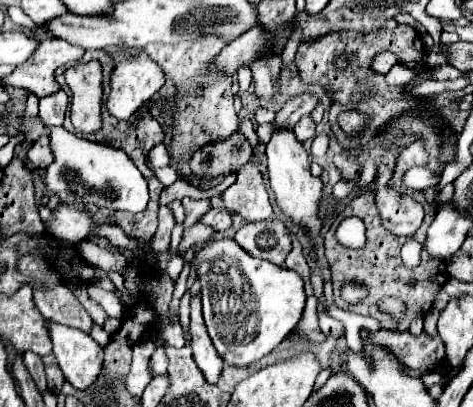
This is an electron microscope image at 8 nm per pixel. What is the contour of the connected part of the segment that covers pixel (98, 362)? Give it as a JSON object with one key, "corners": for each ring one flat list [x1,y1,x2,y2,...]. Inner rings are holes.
{"corners":[[47,321,53,355,59,361,59,367,65,379,85,391,99,377,103,365,103,349,93,341,91,335,83,335,83,331,73,327,63,327]]}

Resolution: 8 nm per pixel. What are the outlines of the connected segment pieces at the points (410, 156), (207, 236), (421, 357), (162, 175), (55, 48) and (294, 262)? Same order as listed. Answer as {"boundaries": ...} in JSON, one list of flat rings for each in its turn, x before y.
{"boundaries":[[[413,141,407,149,403,149,403,153,397,159,394,175,390,181,391,186,396,190,407,188,402,182,405,171,413,165,427,165,427,163,429,163,429,155,425,151,423,141]],[[195,223,195,225,191,225,189,229,185,229,183,231,183,239,181,239,181,243,179,243,179,249,177,249,177,253,183,257,185,255,185,251,191,247,191,245,203,245,205,241,211,241,213,239,213,229,211,227,207,227,207,225,201,225,201,223]],[[365,327,359,331,359,335,361,339,387,349,399,361,407,363,407,367,411,369,429,371,433,365,445,363,443,341,439,337,427,337,425,333,421,333,419,337,413,337,409,331,407,333,383,331,383,329,369,331]],[[169,165,169,167,165,167,165,169,153,169,155,171,155,177,165,185,165,187,169,187,169,185,173,185,175,181,177,181,177,173,175,173,175,169]],[[45,39,39,43,31,59,19,65,11,75,1,77,1,85,21,87,33,91,37,97,47,97,61,89,57,85,55,71,67,63,79,61,83,53,83,49,71,47,71,43,63,39]],[[291,235,293,237,293,251,287,255,287,259,285,259,285,267,287,269,293,269,293,271,297,271,301,277,303,277,303,281,305,281,305,293,307,295,313,295,313,287,311,287,311,279,309,279,309,265,307,265,307,259,305,259,305,255,303,255,303,249,301,249,301,243,297,241,297,237,295,235]]]}

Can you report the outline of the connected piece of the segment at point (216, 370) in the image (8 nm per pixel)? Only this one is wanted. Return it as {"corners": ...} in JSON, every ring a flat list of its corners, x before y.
{"corners":[[199,297,191,299,191,349,193,349,193,359,197,363,197,367,201,369,203,377,211,383,217,385,221,373,223,373,223,359,219,357,219,353,215,351,205,323,203,323,203,315,201,315,201,303]]}

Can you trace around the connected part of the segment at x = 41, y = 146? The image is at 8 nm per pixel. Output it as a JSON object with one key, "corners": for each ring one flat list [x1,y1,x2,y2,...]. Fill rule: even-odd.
{"corners":[[49,135,39,137,39,141,29,149,27,161,29,161,29,165,35,167,35,169,45,169,47,165,53,163,53,151,51,151,51,147,49,147]]}

